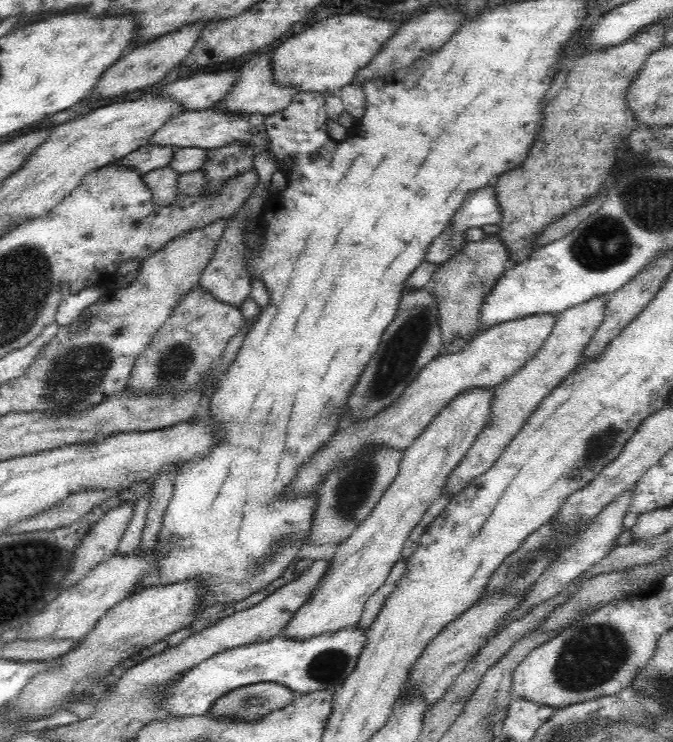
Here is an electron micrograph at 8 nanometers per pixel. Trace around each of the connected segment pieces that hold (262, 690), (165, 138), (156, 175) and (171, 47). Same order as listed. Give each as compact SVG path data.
M250 684L220 696L209 711L218 712L218 716L262 716L262 712L270 712L270 708L286 704L294 694L282 684Z
M204 109L201 111L178 112L170 117L147 138L145 143L148 145L174 146L176 148L198 147L204 149L218 148L220 145L228 145L231 142L247 143L252 141L256 145L256 152L262 152L267 148L267 135L265 132L265 116L250 115L246 118L237 118L229 116L224 111Z
M170 167L159 168L142 175L142 182L152 194L155 204L170 205L178 192L178 173Z
M200 21L184 26L136 48L134 52L130 52L128 56L124 56L122 60L118 60L110 68L106 68L106 72L102 72L102 76L99 77L94 86L92 98L94 100L96 98L112 98L112 96L118 96L122 92L134 92L134 90L140 90L144 86L150 86L162 79L172 77L178 65L190 55L195 41L198 40L198 34L202 32L205 24L206 22Z

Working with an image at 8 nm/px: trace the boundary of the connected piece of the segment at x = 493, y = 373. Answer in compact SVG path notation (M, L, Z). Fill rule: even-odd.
M532 315L517 321L491 325L490 328L479 330L459 352L436 356L418 373L414 382L405 388L402 396L385 411L370 419L368 423L362 423L358 427L344 426L338 430L329 444L318 450L312 456L313 460L303 466L288 493L309 493L316 485L320 490L331 470L352 458L364 445L386 445L404 451L426 431L431 420L464 391L500 385L512 373L518 372L518 369L534 356L547 336L550 336L555 320L554 315Z

